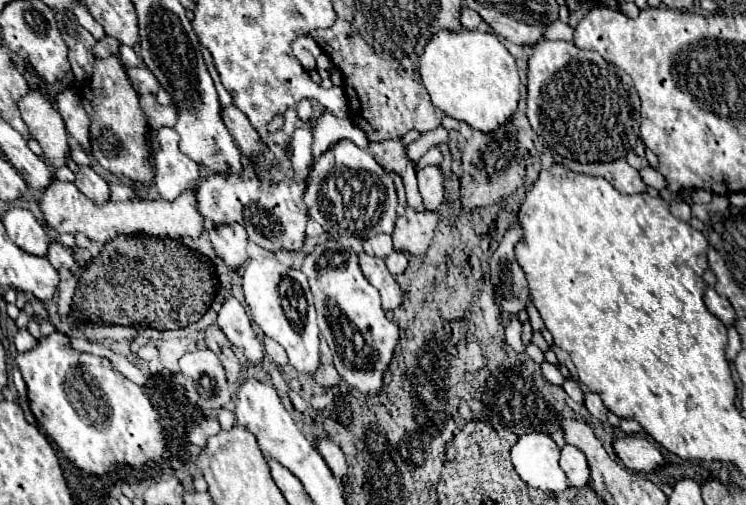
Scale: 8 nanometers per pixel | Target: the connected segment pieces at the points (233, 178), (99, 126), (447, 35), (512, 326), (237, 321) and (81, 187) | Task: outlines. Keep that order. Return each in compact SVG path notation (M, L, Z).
M308 173L300 179L284 179L278 183L258 179L256 175L206 175L198 183L196 199L200 213L208 221L216 225L242 225L248 233L248 239L270 253L302 251L308 223L308 207L302 199L306 183Z
M116 57L98 59L94 73L82 91L82 105L90 117L90 147L98 163L112 175L124 175L134 183L150 181L152 173L144 163L148 147L148 117L144 115L138 93L134 91L124 67Z
M462 29L460 33L440 31L432 37L420 57L420 77L440 111L482 133L490 133L508 123L518 111L520 77L516 61L500 39L484 29Z
M512 315L512 319L508 321L508 325L506 325L506 343L514 349L514 351L518 351L518 353L522 353L524 351L524 343L520 341L520 321L516 319L516 315Z
M226 297L222 301L220 311L218 311L218 325L224 331L224 335L228 337L228 341L232 343L232 347L236 351L244 353L244 357L250 363L262 361L262 355L264 355L262 343L256 337L256 333L252 331L252 323L236 297Z
M80 167L76 171L76 179L74 179L74 185L78 187L78 191L82 191L86 197L90 197L92 201L96 203L104 203L108 201L108 183L92 169L92 167Z

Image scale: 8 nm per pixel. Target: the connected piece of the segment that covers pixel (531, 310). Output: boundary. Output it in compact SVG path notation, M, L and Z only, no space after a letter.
M528 299L526 311L528 311L528 315L530 315L530 325L532 325L532 329L534 329L534 331L542 331L542 327L544 327L544 321L542 321L542 317L540 317L538 309L534 307L532 299Z

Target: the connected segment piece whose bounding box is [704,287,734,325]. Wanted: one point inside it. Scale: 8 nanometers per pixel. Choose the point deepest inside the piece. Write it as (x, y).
(720, 306)

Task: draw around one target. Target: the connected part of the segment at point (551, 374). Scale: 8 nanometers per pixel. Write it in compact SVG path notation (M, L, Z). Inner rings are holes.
M544 361L544 363L540 365L540 369L542 369L542 375L544 375L550 383L554 383L554 385L562 385L564 377L562 377L562 373L558 371L558 367L556 367L556 365L552 365L552 363Z

